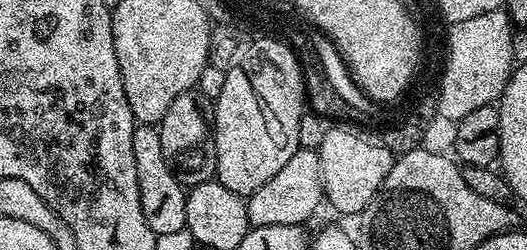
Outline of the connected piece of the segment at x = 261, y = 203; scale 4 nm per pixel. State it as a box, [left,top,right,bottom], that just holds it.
[245,147,324,227]

